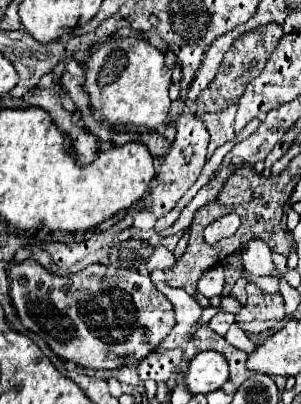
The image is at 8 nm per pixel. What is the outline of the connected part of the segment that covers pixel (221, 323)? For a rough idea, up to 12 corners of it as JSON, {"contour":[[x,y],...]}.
{"contour":[[219,308],[209,328],[221,336],[235,324],[235,314]]}

